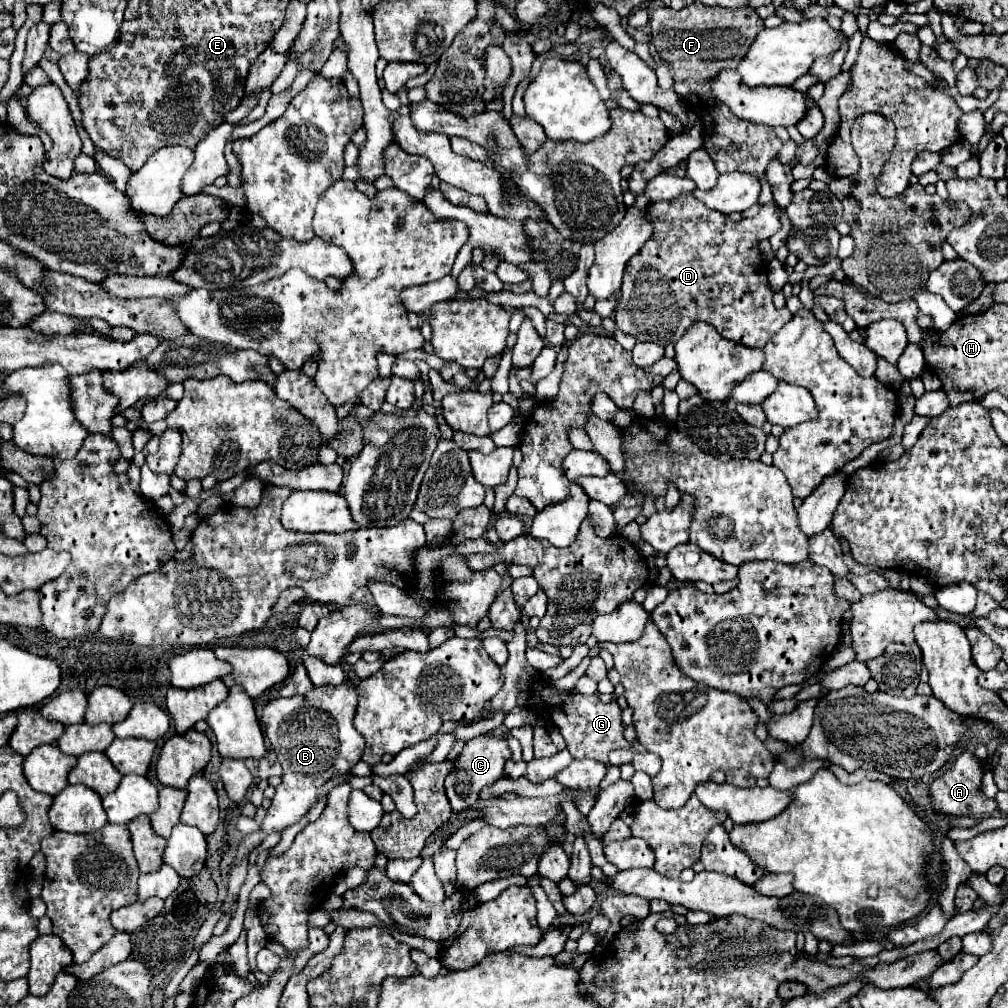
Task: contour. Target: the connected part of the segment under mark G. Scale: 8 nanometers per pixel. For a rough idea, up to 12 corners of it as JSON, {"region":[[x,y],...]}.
{"region":[[528,678],[528,706],[548,714],[574,758],[608,764],[626,748],[622,708]]}

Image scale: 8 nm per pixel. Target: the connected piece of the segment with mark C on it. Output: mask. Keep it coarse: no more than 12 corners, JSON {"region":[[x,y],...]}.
{"region":[[504,738],[466,742],[446,778],[458,814],[482,788],[502,778],[510,748]]}

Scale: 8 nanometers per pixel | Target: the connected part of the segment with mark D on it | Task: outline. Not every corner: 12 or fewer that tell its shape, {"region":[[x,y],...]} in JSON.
{"region":[[692,194],[646,208],[658,268],[618,300],[618,330],[674,344],[702,320],[762,348],[760,240],[774,204],[734,222]]}

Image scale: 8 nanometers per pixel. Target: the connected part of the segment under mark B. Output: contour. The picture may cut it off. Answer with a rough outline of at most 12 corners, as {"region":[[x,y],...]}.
{"region":[[356,684],[274,698],[262,724],[282,784],[260,830],[296,824],[328,780],[360,762]]}

